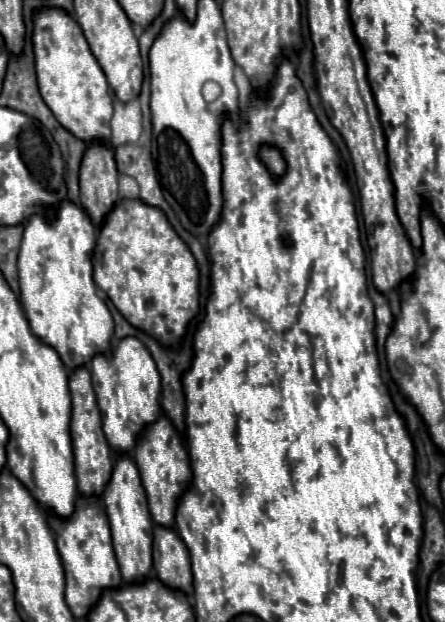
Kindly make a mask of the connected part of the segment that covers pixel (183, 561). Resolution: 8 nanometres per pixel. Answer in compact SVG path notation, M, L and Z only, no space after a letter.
M155 524L153 528L153 570L155 576L183 592L191 592L193 574L189 570L189 550L185 550L185 542L177 530L161 530Z

